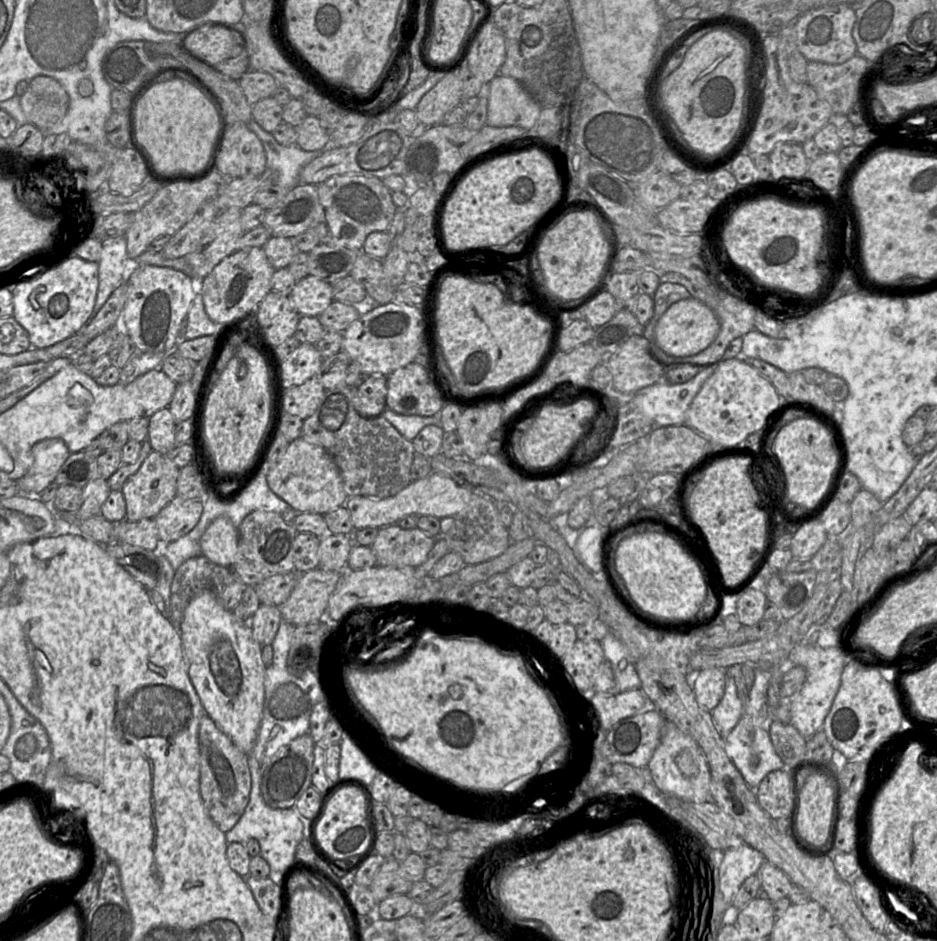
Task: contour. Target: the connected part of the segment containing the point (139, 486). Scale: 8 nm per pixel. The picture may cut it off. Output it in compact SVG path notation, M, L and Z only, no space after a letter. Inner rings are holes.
M152 451L140 468L122 486L120 491L126 504L124 520L137 522L142 519L153 519L177 496L177 480L180 469L165 455Z

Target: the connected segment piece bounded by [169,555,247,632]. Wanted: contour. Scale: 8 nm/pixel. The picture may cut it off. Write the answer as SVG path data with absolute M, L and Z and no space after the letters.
M201 555L189 558L175 570L169 599L169 620L180 632L180 625L187 605L197 594L203 592L212 593L224 608L232 611L240 602L246 587L231 567L214 564Z

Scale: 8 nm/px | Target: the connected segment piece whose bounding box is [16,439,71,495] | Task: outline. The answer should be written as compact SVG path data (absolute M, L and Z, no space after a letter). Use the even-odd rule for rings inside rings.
M59 439L38 442L32 452L31 468L16 482L19 494L38 495L54 482L60 467L71 454L66 444Z

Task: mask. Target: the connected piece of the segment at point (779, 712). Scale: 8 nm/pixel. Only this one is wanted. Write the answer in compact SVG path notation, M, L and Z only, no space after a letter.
M785 666L785 669L755 669L752 686L749 689L743 713L737 725L728 733L725 751L745 782L755 789L770 772L785 769L777 755L769 735L770 717L781 723L790 723L790 705L806 679L802 666Z

